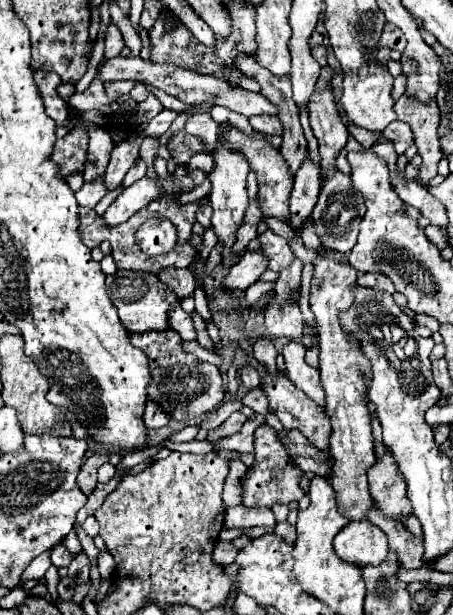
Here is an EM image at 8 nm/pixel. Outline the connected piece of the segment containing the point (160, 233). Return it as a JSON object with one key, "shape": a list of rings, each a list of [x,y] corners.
{"shape":[[[150,218],[138,228],[136,244],[148,256],[166,254],[176,248],[178,232],[168,218]]]}

